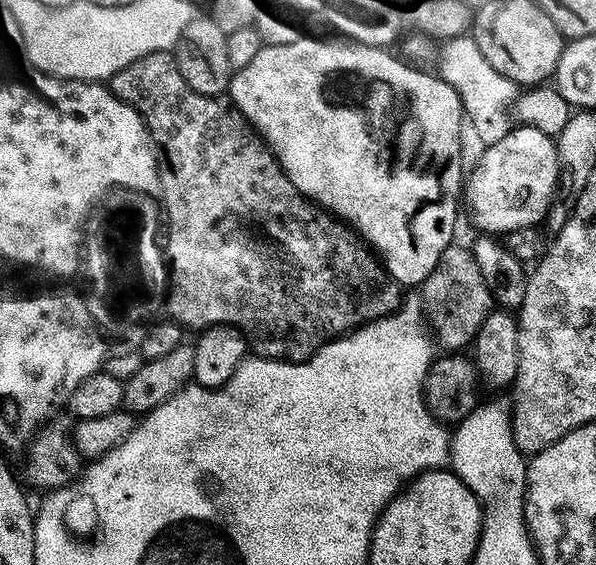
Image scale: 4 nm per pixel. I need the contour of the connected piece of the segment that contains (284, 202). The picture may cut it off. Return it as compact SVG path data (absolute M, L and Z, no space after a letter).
M154 51L149 53L143 59L138 59L133 61L125 69L121 69L117 74L111 76L109 80L109 86L111 92L115 94L121 101L125 101L131 107L136 107L140 115L143 116L145 125L149 129L151 134L151 142L155 144L156 148L161 152L161 166L159 169L160 173L160 185L161 190L161 207L165 212L165 223L167 219L167 245L165 243L165 258L166 262L169 264L169 286L166 293L165 311L171 315L170 318L174 322L178 323L180 327L184 329L190 329L192 327L195 333L202 333L207 330L208 327L222 327L224 325L228 327L238 327L240 331L245 333L245 338L249 344L250 350L254 352L256 356L260 359L282 359L289 363L306 363L307 360L313 358L315 354L319 352L327 343L334 339L342 339L348 333L355 330L357 327L363 326L364 323L374 323L377 319L383 319L387 315L392 315L394 311L398 311L401 304L404 302L405 295L401 290L401 285L399 282L393 278L385 268L383 268L382 262L378 255L363 242L358 231L354 227L346 224L341 219L336 219L334 215L329 211L323 210L318 203L312 203L308 201L304 196L300 195L299 190L296 189L294 185L289 181L287 174L283 172L283 167L279 164L279 160L276 159L274 153L271 152L270 147L267 146L263 141L263 136L259 134L258 131L252 127L250 121L243 116L235 104L231 102L230 98L220 97L218 95L202 95L197 93L193 88L187 84L185 77L181 77L181 69L177 65L174 54L171 51Z

